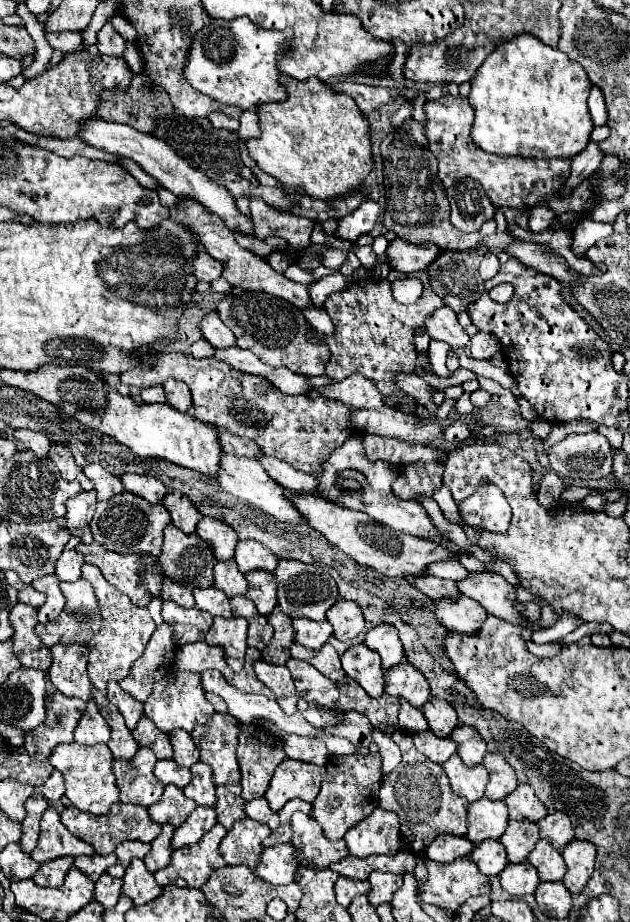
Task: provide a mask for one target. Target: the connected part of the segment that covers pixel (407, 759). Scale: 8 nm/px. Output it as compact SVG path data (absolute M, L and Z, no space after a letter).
M395 730L391 734L391 738L399 744L401 748L401 762L399 766L387 774L381 782L381 790L379 790L379 806L383 810L389 810L389 812L397 812L399 816L399 822L401 822L401 836L403 836L403 842L407 844L407 850L419 854L423 852L439 834L455 834L455 836L463 836L467 832L467 806L469 802L461 796L455 796L449 788L449 780L443 772L443 768L439 764L433 764L429 762L429 758L425 758L421 752L415 750L413 746L413 740L411 740L411 734L405 732L405 730Z

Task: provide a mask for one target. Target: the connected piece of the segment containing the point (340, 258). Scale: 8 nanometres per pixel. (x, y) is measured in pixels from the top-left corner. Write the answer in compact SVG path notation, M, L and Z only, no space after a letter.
M327 248L327 250L321 254L321 264L337 272L337 270L341 268L341 264L345 262L345 258L347 258L347 252L335 250L335 248Z

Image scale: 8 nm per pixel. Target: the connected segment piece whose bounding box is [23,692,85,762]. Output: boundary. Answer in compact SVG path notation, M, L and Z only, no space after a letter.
M61 692L45 696L47 718L37 730L25 734L25 750L39 762L49 760L57 744L73 742L73 730L85 712L85 702L79 698L67 698Z

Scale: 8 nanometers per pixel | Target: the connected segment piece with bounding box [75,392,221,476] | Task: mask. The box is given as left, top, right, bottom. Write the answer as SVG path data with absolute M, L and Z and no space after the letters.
M107 392L107 406L99 410L79 410L75 414L85 426L111 436L115 442L133 450L141 458L161 458L183 468L191 468L203 474L215 474L221 456L217 444L217 430L205 422L173 410L167 404L137 404L131 396L119 392Z

